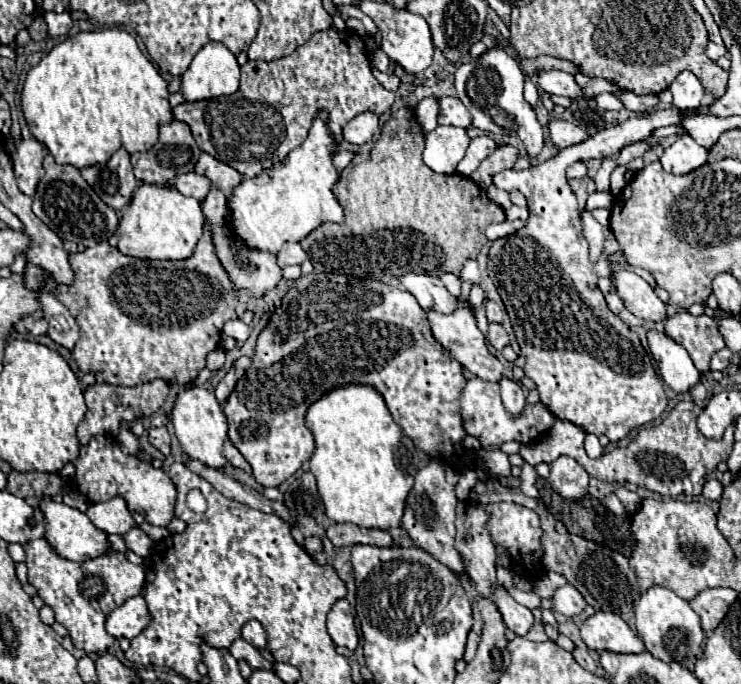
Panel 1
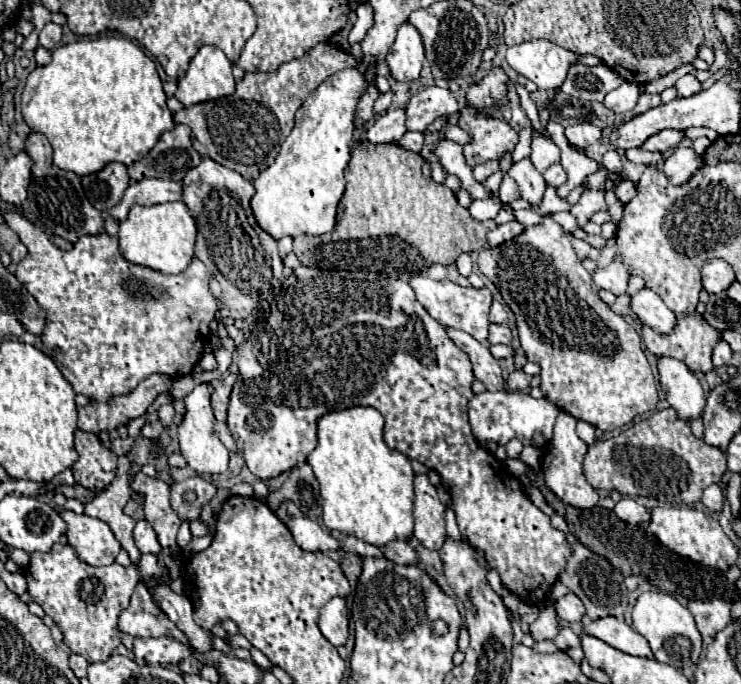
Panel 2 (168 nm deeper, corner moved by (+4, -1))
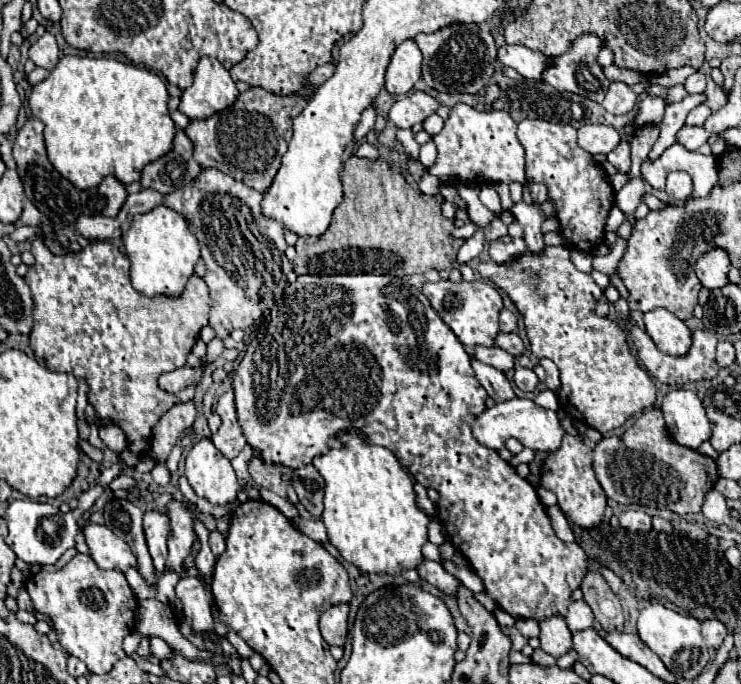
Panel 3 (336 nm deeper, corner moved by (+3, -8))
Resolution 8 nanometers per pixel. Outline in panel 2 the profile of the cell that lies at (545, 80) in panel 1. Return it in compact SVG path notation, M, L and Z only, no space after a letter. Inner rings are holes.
M531 40L507 50L507 62L527 80L535 82L539 90L561 90L571 62L579 56L551 44L549 40Z

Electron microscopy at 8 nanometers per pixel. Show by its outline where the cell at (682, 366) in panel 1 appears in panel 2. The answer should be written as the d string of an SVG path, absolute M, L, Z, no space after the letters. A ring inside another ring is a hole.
M659 356L657 368L661 390L665 392L667 402L679 412L679 416L683 416L685 420L701 416L705 408L703 388L697 376L687 368L687 364L677 358Z

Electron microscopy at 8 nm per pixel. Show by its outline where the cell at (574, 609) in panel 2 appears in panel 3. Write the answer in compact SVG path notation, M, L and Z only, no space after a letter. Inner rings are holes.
M584 599L574 601L574 603L568 607L568 613L566 613L564 619L566 619L568 629L570 629L572 633L582 631L582 629L588 629L588 627L592 627L592 623L594 623L592 609L590 609L590 605L588 605Z

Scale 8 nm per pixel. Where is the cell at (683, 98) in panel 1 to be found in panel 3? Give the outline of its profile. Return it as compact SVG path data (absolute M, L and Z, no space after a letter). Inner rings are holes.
M700 69L694 71L694 73L686 79L684 87L688 89L688 93L702 93L702 91L706 89L706 75L704 75Z

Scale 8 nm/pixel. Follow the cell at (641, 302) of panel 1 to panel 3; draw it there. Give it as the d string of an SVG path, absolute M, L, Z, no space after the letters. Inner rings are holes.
M654 309L644 315L646 331L656 347L666 355L686 355L692 345L692 331L666 309Z

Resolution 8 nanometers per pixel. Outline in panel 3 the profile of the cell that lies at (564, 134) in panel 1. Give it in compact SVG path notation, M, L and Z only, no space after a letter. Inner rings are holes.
M582 125L578 129L578 143L592 155L606 155L620 143L620 133L610 125Z

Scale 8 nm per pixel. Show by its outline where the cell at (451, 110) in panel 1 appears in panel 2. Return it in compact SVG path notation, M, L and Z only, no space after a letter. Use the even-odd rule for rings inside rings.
M429 86L415 94L407 104L407 130L425 132L425 128L439 116L451 116L459 112L455 96L447 88Z

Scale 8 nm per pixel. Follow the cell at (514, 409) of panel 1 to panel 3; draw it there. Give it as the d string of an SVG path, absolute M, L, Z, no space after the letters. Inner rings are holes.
M516 367L514 373L514 383L522 389L522 391L534 391L538 385L538 377L532 369L524 369L524 367Z

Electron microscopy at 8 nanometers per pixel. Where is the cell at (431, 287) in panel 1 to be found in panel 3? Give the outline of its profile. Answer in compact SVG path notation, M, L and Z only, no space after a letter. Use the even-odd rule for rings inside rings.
M440 279L436 283L426 283L422 287L422 293L428 297L434 311L456 333L456 337L464 343L466 349L474 349L476 345L484 345L484 347L494 345L494 339L500 333L498 315L504 307L504 301L500 291L490 281L452 283L448 279Z

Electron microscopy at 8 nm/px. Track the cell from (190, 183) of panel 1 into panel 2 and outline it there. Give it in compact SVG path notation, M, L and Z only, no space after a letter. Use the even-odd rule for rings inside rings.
M147 178L147 180L131 184L125 190L123 200L115 208L111 208L107 214L121 222L121 220L127 218L127 212L133 204L153 206L153 204L173 202L173 200L183 200L183 184L181 182L161 180L161 178Z

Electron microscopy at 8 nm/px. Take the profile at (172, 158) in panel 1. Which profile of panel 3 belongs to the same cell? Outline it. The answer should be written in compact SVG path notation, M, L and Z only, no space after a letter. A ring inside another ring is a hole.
M178 129L174 137L174 149L144 167L140 183L146 189L166 195L190 183L200 171L202 167L192 157L192 141L182 129Z

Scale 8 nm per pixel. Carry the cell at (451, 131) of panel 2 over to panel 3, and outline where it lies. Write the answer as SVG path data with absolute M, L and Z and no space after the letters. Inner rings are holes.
M432 113L432 115L428 115L426 119L424 119L424 131L428 133L428 135L436 135L436 133L440 133L440 129L444 127L444 121L436 115L436 113Z

